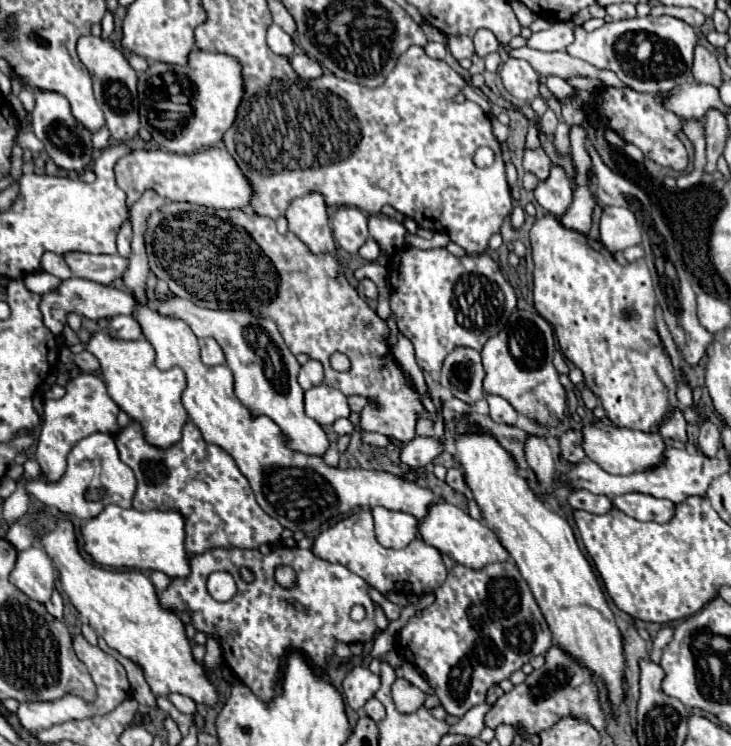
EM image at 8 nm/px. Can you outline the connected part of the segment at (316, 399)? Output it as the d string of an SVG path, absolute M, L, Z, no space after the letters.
M320 384L304 392L306 414L322 426L332 426L334 420L350 416L347 397L336 388Z

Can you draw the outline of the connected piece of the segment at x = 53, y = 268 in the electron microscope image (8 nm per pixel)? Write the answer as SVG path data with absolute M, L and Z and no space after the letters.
M46 252L42 256L42 268L44 268L44 272L50 272L60 280L66 280L66 278L72 276L70 266L64 262L64 258L58 256L58 254L52 254L52 252Z

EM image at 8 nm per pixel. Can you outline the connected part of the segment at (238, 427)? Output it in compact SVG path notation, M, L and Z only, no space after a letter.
M146 192L130 210L130 220L134 226L132 236L132 254L130 266L124 272L124 286L140 300L140 308L134 312L142 326L144 338L156 350L156 366L160 370L178 366L186 374L186 390L182 394L182 404L190 416L190 420L200 428L204 440L208 444L216 444L224 448L238 464L240 472L248 478L260 508L278 520L284 528L304 534L316 534L322 524L328 520L348 514L354 508L374 508L384 506L388 510L400 510L416 516L418 520L426 516L428 506L432 504L432 492L428 488L418 486L416 482L404 482L390 472L380 470L362 470L362 468L332 468L324 462L322 456L306 456L304 452L294 452L282 440L282 430L266 416L250 416L238 400L234 400L234 374L228 366L206 366L200 360L200 348L194 332L182 320L160 316L150 310L144 300L144 284L148 276L148 256L146 256L146 224L152 212L156 212L164 204L154 192Z

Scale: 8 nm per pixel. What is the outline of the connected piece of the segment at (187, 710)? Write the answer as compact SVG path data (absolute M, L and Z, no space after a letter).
M168 694L166 696L180 712L184 712L184 714L188 714L188 716L192 716L194 712L196 712L196 704L194 704L194 700L190 700L188 696L182 696L182 694Z

